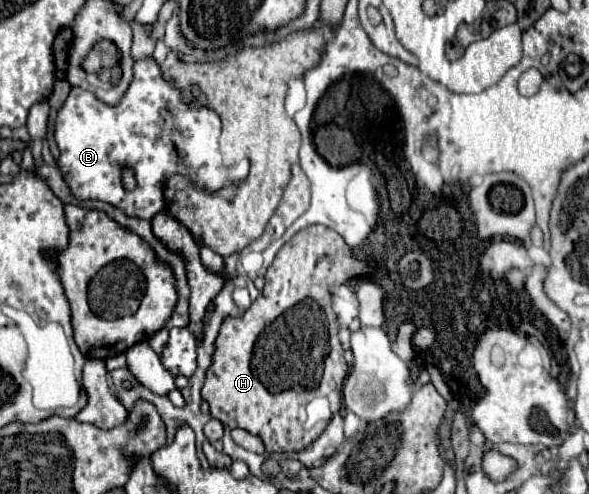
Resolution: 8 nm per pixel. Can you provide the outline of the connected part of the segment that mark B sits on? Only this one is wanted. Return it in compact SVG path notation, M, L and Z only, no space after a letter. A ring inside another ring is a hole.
M151 58L139 60L133 66L133 82L117 106L107 106L99 102L91 92L81 88L71 88L67 100L57 112L55 120L55 142L59 146L59 168L65 172L69 186L77 198L105 200L121 206L129 216L153 218L163 210L163 186L171 174L189 174L197 186L207 190L217 190L229 182L241 182L247 174L231 174L221 164L219 136L221 122L213 110L205 108L205 98L195 90L195 102L183 104L179 90L171 88L159 72L159 64ZM129 164L135 170L137 188L125 192L121 186L121 166Z

